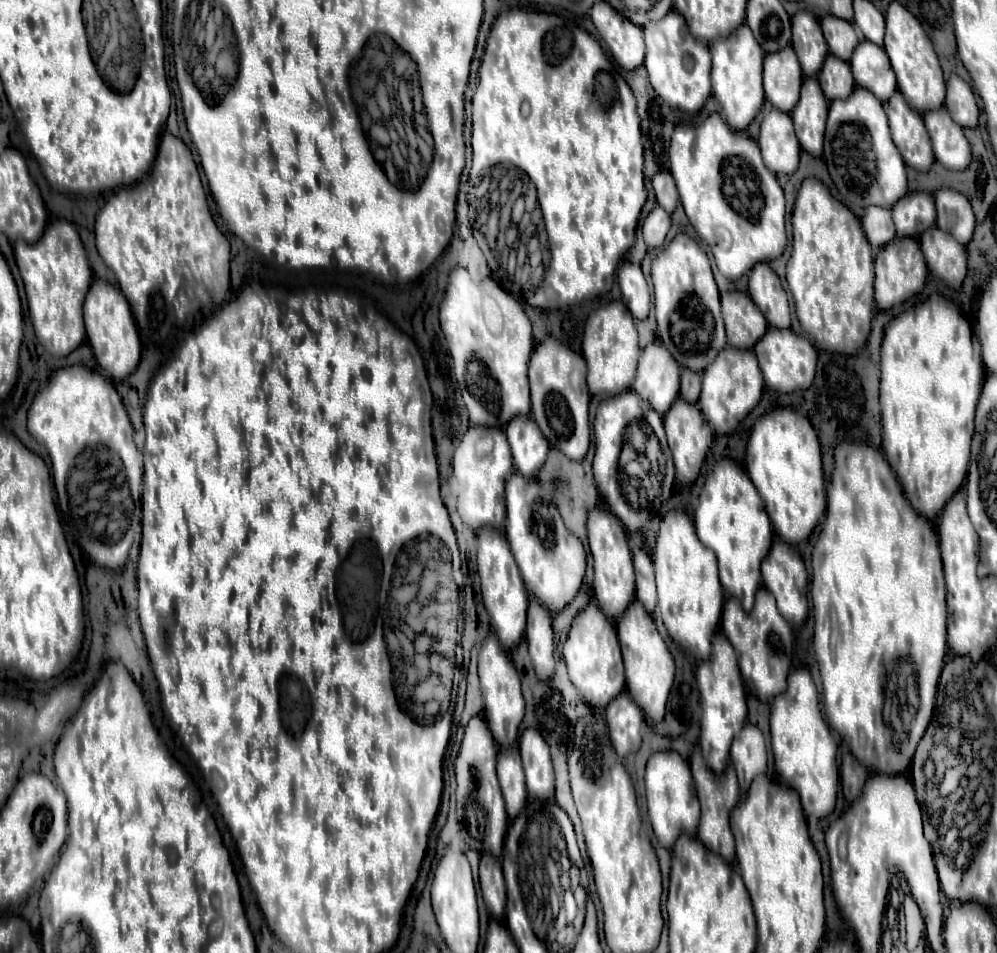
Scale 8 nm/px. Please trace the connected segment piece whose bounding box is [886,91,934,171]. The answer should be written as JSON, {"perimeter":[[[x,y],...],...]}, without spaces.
{"perimeter":[[[896,91],[892,95],[892,101],[888,101],[886,113],[892,139],[900,149],[902,159],[918,171],[928,171],[934,161],[934,153],[920,113],[912,113],[912,109],[908,109],[908,101],[904,101],[904,95],[900,91]]]}

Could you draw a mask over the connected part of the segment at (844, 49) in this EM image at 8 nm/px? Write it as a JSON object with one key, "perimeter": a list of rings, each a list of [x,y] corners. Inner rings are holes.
{"perimeter":[[[826,15],[820,19],[826,43],[830,47],[830,53],[834,53],[840,59],[850,59],[854,47],[858,45],[858,35],[854,31],[854,25],[848,25],[848,21],[840,21],[840,17]]]}

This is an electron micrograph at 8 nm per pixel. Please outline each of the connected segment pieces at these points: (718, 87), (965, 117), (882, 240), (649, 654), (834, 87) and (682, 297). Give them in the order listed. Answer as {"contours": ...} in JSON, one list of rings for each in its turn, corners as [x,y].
{"contours":[[[[746,21],[736,29],[736,37],[724,37],[724,41],[712,41],[712,93],[722,105],[722,113],[726,121],[736,129],[746,129],[750,121],[756,117],[764,103],[762,89],[762,61],[764,51],[748,29]]],[[[952,73],[946,81],[946,109],[950,111],[952,119],[962,127],[976,127],[978,125],[978,103],[972,87],[958,75]]],[[[870,205],[862,217],[862,229],[874,247],[882,247],[896,237],[896,227],[892,225],[890,209]]],[[[634,599],[632,605],[628,605],[628,613],[616,621],[616,631],[622,647],[622,657],[624,657],[624,667],[626,667],[626,689],[632,693],[634,701],[644,709],[644,715],[652,721],[662,721],[664,709],[668,703],[670,689],[674,685],[674,657],[662,639],[654,617],[644,609],[644,605]]],[[[832,55],[826,57],[826,61],[818,73],[818,81],[822,85],[824,95],[830,101],[846,99],[854,89],[852,69],[848,69],[848,65],[844,65],[844,61],[836,61],[836,57],[832,57]]],[[[678,233],[652,261],[652,285],[657,338],[680,365],[692,371],[704,371],[726,345],[720,293],[706,251],[690,235]]]]}

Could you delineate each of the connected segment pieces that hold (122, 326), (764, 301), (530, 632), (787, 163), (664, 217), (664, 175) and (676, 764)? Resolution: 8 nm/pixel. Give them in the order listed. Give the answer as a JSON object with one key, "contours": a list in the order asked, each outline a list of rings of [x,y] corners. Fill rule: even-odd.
{"contours":[[[[96,279],[84,301],[84,323],[90,347],[96,355],[98,365],[104,369],[104,375],[112,381],[120,381],[130,375],[140,361],[140,335],[132,309],[120,289],[104,279]]],[[[760,261],[754,265],[748,279],[748,291],[758,309],[764,313],[770,327],[788,329],[790,327],[790,303],[788,295],[778,279],[778,275],[768,267],[768,263]]],[[[532,597],[528,603],[526,641],[528,641],[532,663],[536,667],[536,675],[540,679],[550,679],[554,673],[552,617],[548,617],[548,609],[544,609],[540,601],[532,601]]],[[[766,105],[764,119],[760,123],[758,145],[762,149],[764,163],[774,173],[794,173],[798,167],[800,143],[794,135],[790,113]]],[[[654,205],[654,209],[646,215],[642,225],[642,235],[648,247],[658,247],[664,243],[666,233],[670,229],[670,215],[660,207]]],[[[658,171],[652,177],[652,189],[656,193],[656,201],[668,211],[672,213],[676,203],[678,203],[678,189],[676,183],[672,181],[672,175],[668,171]]],[[[656,751],[648,759],[646,765],[646,801],[648,801],[648,817],[658,841],[672,849],[680,831],[688,831],[696,835],[698,819],[700,819],[700,803],[696,797],[690,765],[676,751]]]]}

